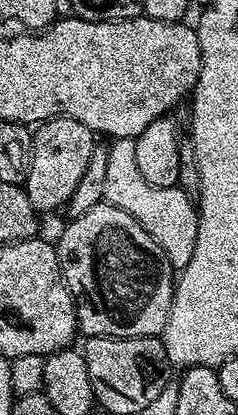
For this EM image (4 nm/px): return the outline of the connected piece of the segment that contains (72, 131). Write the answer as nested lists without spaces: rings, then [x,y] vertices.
[[[49,118],[47,122],[39,123],[35,127],[32,136],[32,159],[23,188],[30,196],[30,204],[34,204],[36,211],[67,207],[70,196],[74,196],[74,188],[78,188],[82,175],[86,173],[86,164],[90,164],[90,156],[97,145],[97,135],[78,120]]]

